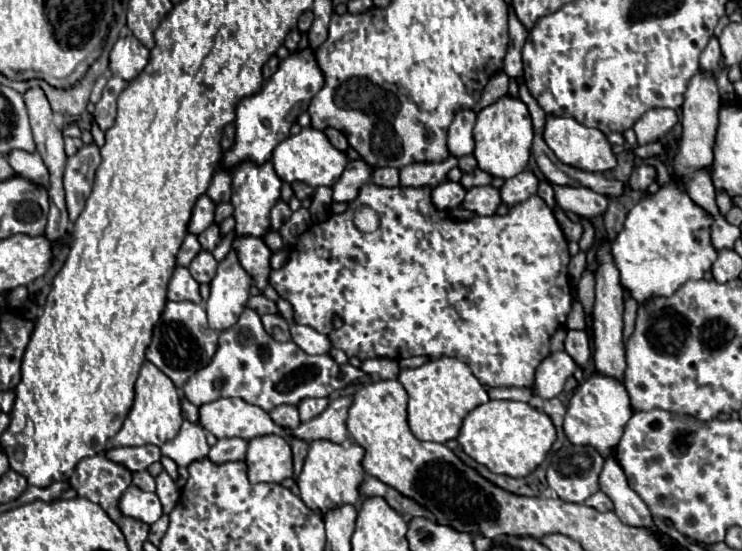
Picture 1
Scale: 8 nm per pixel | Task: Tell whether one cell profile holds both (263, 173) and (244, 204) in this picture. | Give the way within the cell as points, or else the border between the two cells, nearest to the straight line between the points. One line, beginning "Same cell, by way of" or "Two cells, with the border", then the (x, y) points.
Same cell, by way of (272, 186), (263, 198), (249, 206)

